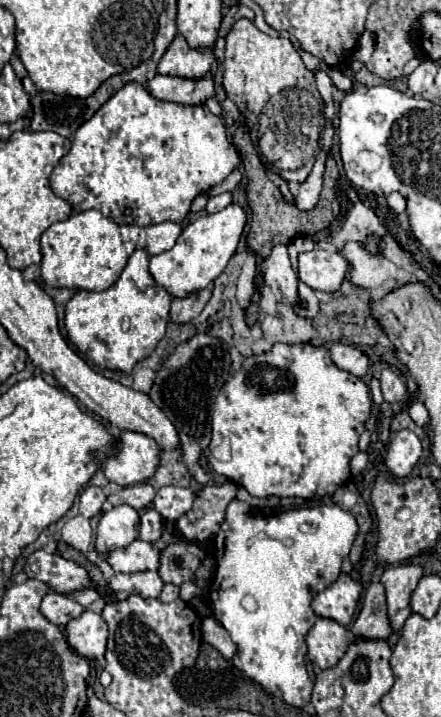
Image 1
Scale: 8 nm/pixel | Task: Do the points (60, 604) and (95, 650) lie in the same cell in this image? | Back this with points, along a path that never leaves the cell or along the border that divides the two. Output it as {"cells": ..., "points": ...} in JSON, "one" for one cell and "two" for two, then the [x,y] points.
{"cells":"two","points":[[63,628],[68,623],[70,623],[70,621],[78,619],[78,617],[80,617],[80,615],[82,615],[82,613],[86,609]]}

